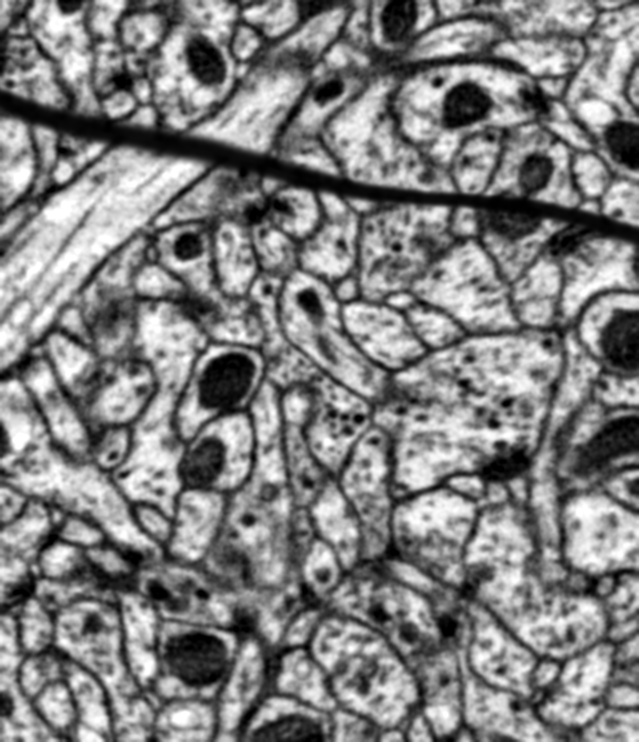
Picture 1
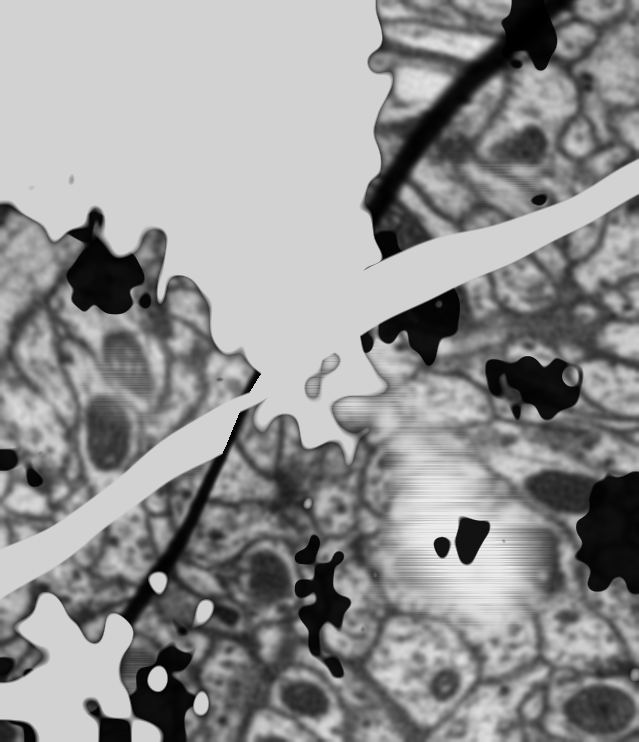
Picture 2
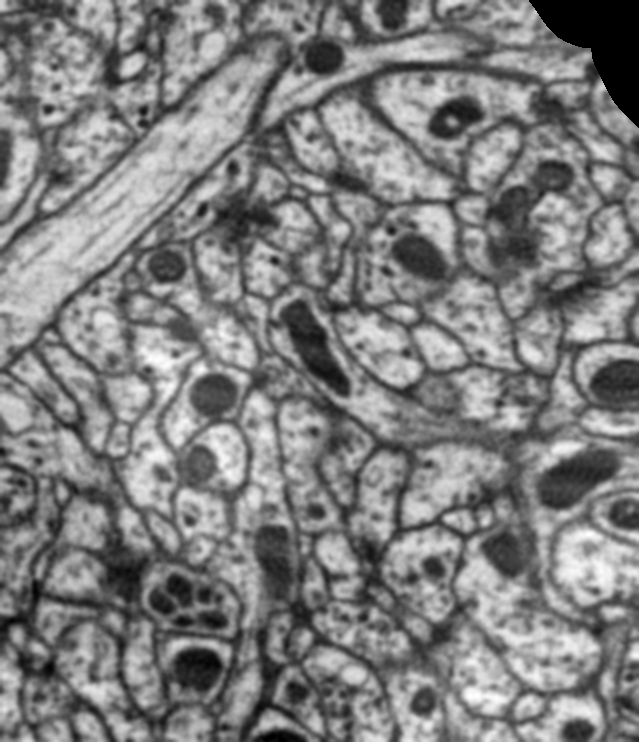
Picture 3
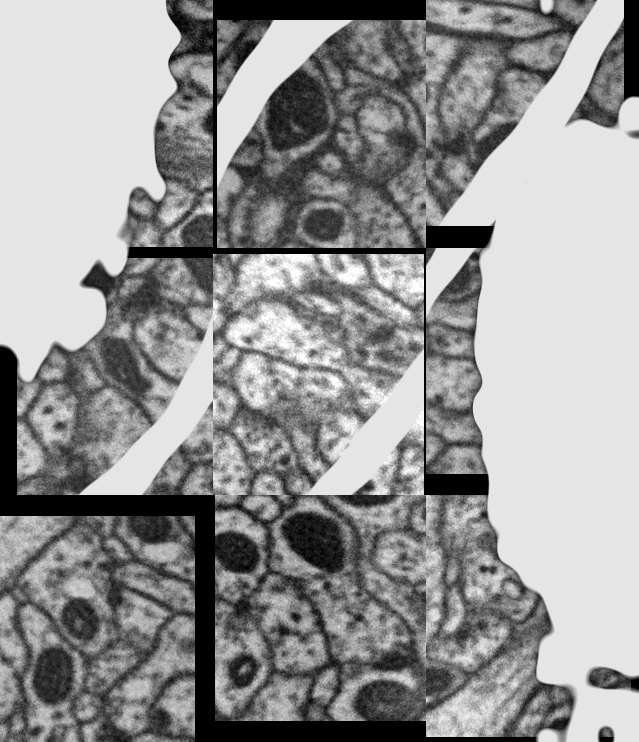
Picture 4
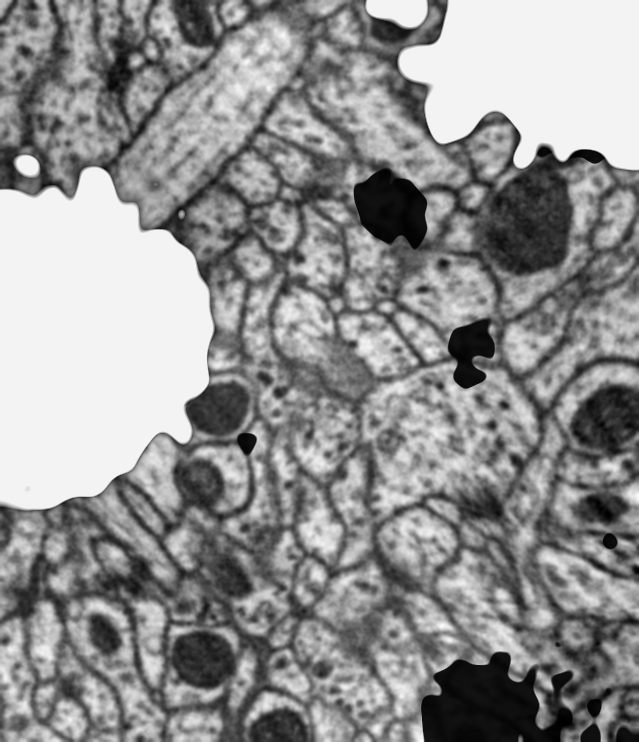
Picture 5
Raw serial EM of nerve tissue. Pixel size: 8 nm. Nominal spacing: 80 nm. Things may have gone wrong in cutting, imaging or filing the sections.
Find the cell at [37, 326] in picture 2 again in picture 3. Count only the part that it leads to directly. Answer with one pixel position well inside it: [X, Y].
[29, 369]

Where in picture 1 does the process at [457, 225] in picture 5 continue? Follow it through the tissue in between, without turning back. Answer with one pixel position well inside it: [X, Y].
[465, 219]

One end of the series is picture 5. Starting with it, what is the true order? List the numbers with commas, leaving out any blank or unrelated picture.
5, 1, 3, 4, 2

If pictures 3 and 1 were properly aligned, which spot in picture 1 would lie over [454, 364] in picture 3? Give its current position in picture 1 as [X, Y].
[455, 341]

